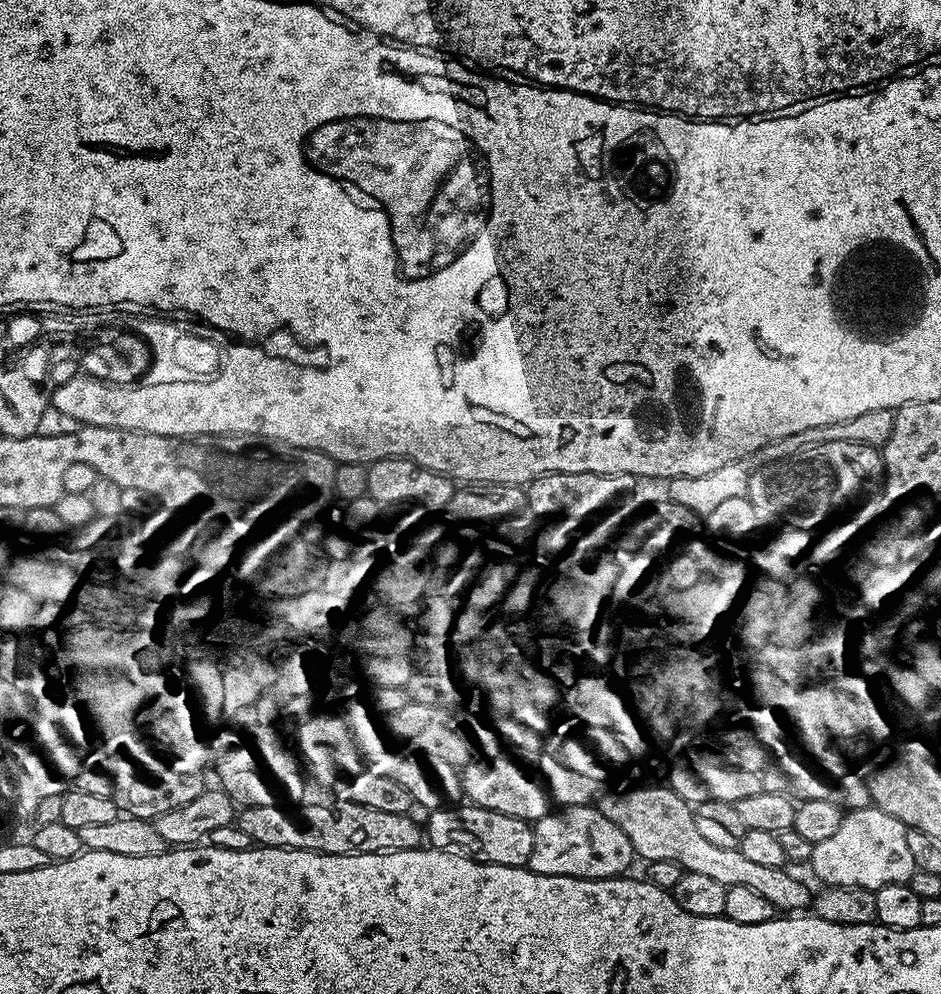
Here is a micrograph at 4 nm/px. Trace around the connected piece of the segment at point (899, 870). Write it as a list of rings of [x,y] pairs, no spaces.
[[[875,806],[845,811],[838,831],[812,846],[810,869],[821,885],[830,887],[875,890],[891,884],[907,884],[917,871],[906,843],[908,829],[898,818],[890,818],[890,814]]]

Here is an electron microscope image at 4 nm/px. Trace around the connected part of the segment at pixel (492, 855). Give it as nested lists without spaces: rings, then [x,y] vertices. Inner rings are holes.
[[[464,802],[459,806],[433,808],[427,816],[427,843],[439,852],[468,856],[471,860],[483,864],[522,868],[527,865],[530,850],[534,850],[533,825],[510,814],[498,814],[494,810],[486,810],[471,802]]]

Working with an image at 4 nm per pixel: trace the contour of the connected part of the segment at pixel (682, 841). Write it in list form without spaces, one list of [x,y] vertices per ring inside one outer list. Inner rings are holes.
[[[632,786],[621,791],[624,792],[621,796],[601,795],[598,800],[600,812],[606,814],[606,818],[610,818],[610,822],[614,822],[614,826],[618,826],[618,830],[622,830],[622,834],[626,834],[626,838],[630,838],[632,851],[639,859],[641,856],[641,861],[678,862],[678,866],[684,869],[685,872],[703,874],[714,878],[714,882],[722,882],[724,888],[746,886],[749,890],[762,894],[762,898],[766,898],[766,902],[770,902],[773,909],[780,914],[796,914],[807,909],[813,903],[813,893],[811,891],[808,893],[807,886],[798,877],[791,876],[788,870],[784,868],[769,870],[767,866],[758,866],[754,862],[749,862],[740,853],[739,848],[723,848],[706,842],[706,838],[698,831],[698,826],[694,822],[693,805],[687,804],[682,798],[678,798],[678,794],[674,794],[671,788],[667,786],[661,786],[661,788],[652,787],[656,786]]]

